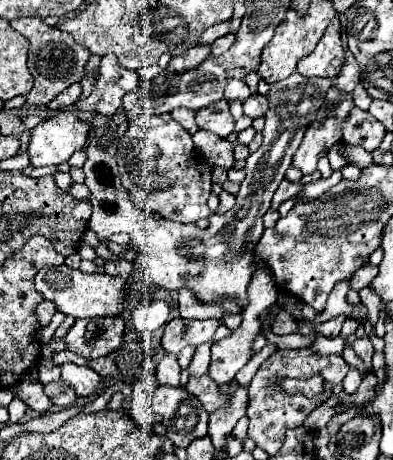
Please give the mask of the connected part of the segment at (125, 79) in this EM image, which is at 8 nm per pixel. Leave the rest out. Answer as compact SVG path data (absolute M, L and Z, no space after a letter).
M107 54L101 58L99 78L95 80L93 92L85 100L79 100L75 106L83 112L113 116L121 106L123 94L131 92L137 86L137 82L139 82L137 72L119 66L115 54Z

